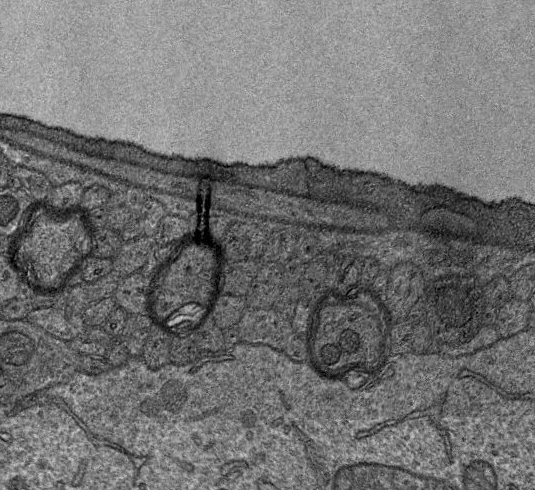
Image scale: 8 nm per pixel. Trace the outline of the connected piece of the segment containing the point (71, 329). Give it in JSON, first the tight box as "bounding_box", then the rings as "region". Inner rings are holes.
{"bounding_box":[26,307,93,342],"region":[[[53,307],[32,309],[26,320],[66,342],[78,337],[88,328],[93,328],[85,325],[83,313],[81,316],[66,316]]]}

